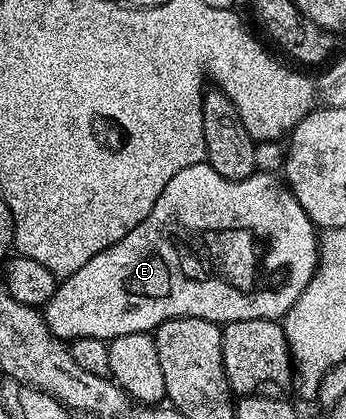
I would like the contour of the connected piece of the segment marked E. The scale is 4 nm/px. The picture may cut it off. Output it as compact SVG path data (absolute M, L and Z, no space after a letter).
M209 163L187 166L163 186L163 194L151 206L151 214L135 226L135 230L128 232L119 242L115 242L109 248L103 249L91 262L79 266L75 274L64 277L58 283L55 294L43 306L43 315L51 334L55 334L60 340L72 342L79 338L99 338L103 341L111 341L123 334L139 334L140 332L152 333L163 322L175 318L203 318L219 325L227 325L240 320L275 320L280 321L295 306L299 294L311 282L311 278L317 269L317 253L319 251L319 229L317 225L307 218L303 206L293 197L293 191L289 189L284 179L276 180L274 173L269 170L252 172L242 180L232 180L223 174L219 174Z

